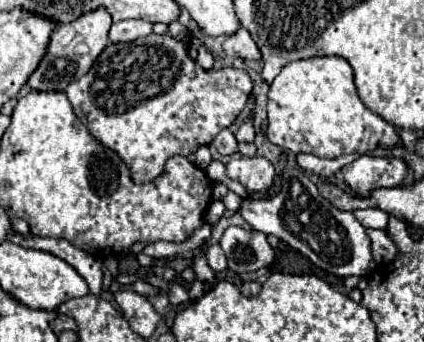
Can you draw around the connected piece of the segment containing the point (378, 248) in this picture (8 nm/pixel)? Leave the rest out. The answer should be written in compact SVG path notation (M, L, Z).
M367 229L367 233L369 233L369 239L371 239L371 251L373 251L373 257L375 257L377 263L389 263L397 257L397 247L385 231Z

